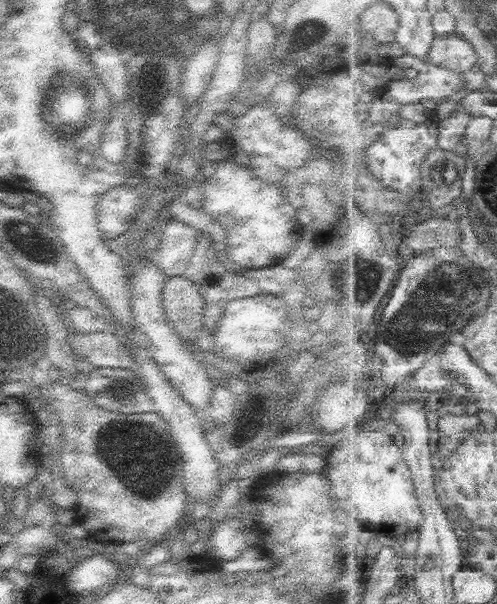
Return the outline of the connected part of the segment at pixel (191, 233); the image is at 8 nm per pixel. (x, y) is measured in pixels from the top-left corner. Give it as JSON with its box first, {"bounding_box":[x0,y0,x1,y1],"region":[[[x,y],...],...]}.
{"bounding_box":[154,217,198,282],"region":[[[172,217],[166,222],[165,235],[161,247],[154,257],[155,265],[163,273],[164,282],[184,276],[191,265],[198,246],[197,235],[190,225],[175,221]]]}

